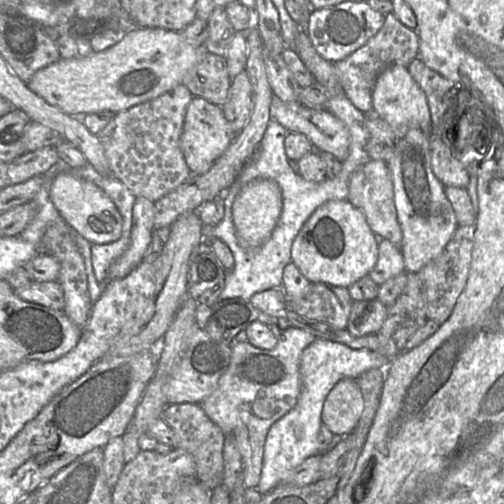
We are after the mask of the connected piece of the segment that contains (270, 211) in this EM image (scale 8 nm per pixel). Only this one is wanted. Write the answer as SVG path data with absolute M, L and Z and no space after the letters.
M255 179L242 186L232 204L232 219L239 243L244 248L256 248L271 236L283 207L282 192L272 179Z

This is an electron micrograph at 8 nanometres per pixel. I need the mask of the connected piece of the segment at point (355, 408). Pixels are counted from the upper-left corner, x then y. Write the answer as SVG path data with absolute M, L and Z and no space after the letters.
M343 378L328 393L322 423L334 435L349 435L356 427L364 409L362 393L355 379Z

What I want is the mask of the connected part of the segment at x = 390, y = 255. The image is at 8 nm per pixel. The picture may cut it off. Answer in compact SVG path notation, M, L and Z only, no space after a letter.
M387 239L379 240L378 259L367 276L380 286L403 272L405 272L405 264L401 249Z

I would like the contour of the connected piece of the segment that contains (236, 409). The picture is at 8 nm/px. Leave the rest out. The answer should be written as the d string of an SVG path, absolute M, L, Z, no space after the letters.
M278 324L268 325L277 339L277 344L272 349L261 349L247 342L231 341L231 359L227 370L220 377L214 392L199 405L206 415L225 434L235 440L242 459L242 477L245 488L255 489L259 483L264 445L268 431L273 423L288 413L297 403L300 388L300 360L303 350L317 338L311 333L295 327L279 328Z

